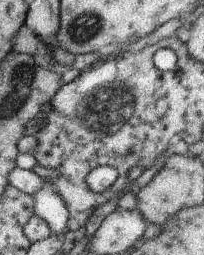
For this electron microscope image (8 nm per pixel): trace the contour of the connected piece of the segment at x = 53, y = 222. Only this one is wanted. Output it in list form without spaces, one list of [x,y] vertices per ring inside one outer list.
[[[40,169],[43,175],[43,187],[31,195],[33,203],[33,213],[41,218],[50,227],[50,233],[58,236],[65,234],[66,221],[68,218],[67,210],[58,196],[58,193],[50,186],[46,170]]]

